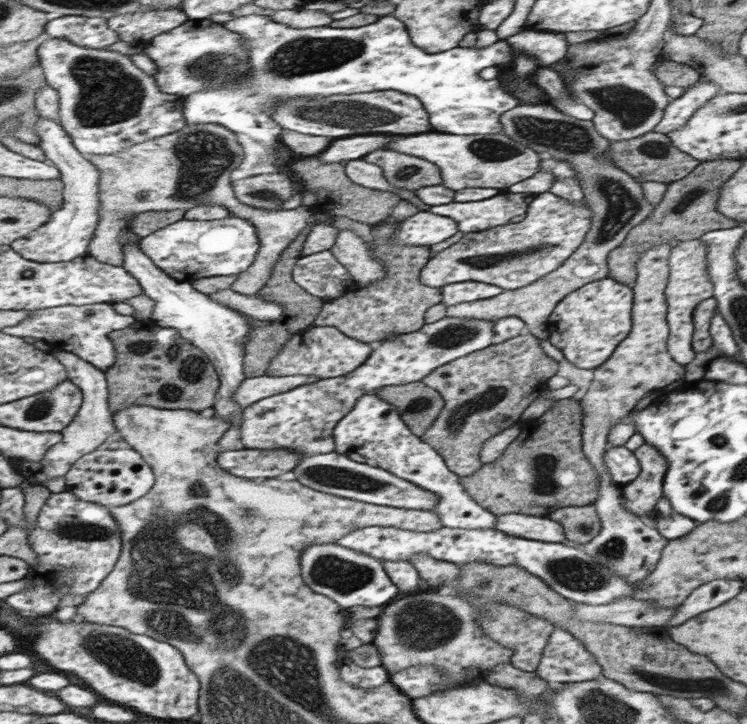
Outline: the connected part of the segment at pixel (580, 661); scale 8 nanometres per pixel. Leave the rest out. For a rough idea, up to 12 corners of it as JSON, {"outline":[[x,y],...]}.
{"outline":[[559,626],[535,672],[549,684],[603,674],[586,646]]}

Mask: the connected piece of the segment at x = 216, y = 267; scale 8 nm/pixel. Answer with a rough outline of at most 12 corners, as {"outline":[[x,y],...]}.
{"outline":[[231,213],[143,237],[172,279],[233,277],[257,262],[258,226]]}

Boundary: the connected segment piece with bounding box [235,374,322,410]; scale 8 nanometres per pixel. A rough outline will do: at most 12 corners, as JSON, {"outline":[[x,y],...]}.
{"outline":[[318,376],[248,377],[236,392],[246,410]]}

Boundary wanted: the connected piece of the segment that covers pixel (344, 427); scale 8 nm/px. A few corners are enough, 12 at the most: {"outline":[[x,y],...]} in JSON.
{"outline":[[376,393],[333,430],[335,451],[438,494],[448,528],[496,529],[441,453]]}

